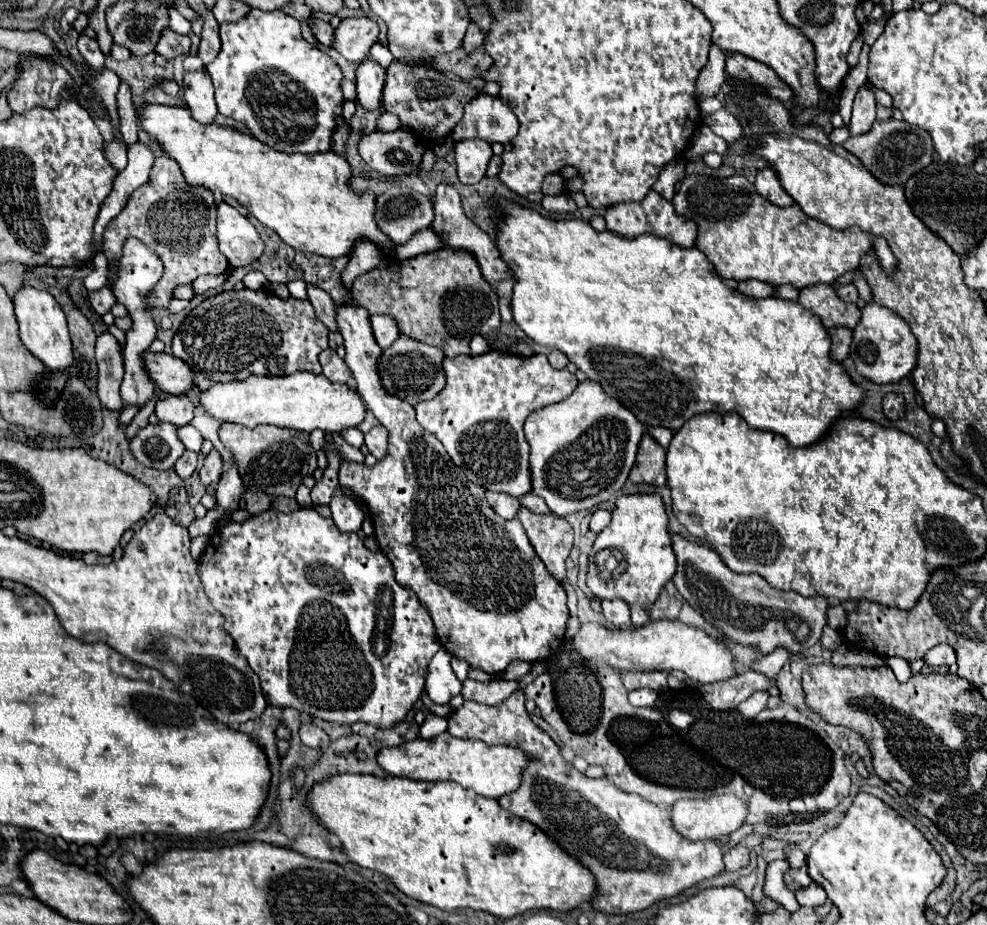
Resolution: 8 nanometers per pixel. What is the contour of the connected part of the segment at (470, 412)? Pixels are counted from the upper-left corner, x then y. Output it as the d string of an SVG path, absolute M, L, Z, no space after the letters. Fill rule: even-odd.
M488 351L480 357L460 355L460 357L446 357L444 359L444 373L446 373L446 387L430 401L416 405L416 419L418 423L430 431L448 451L452 461L466 471L468 479L482 479L482 487L486 491L508 493L512 497L522 497L530 493L530 479L528 479L528 443L524 439L522 425L526 417L542 409L546 405L558 403L572 395L578 385L576 375L554 369L546 355L530 355L520 357L504 351Z

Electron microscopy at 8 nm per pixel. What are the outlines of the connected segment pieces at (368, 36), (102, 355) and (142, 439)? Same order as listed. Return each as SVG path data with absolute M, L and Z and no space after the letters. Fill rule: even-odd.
M366 17L342 19L334 31L332 49L338 51L344 59L360 63L368 57L372 43L378 41L378 25Z
M106 331L98 337L96 341L96 357L98 365L98 397L104 407L108 409L122 409L120 403L120 383L124 375L124 365L122 365L122 355L118 341Z
M170 423L146 425L136 437L128 439L128 447L136 461L156 469L174 467L176 459L184 453L182 443L176 439L176 427Z

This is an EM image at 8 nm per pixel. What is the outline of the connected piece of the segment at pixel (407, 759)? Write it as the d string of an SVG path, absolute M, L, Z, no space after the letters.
M442 733L430 741L418 737L398 747L384 747L378 751L376 759L378 765L390 775L414 781L456 781L464 789L472 789L474 793L492 799L516 791L520 785L520 771L526 763L524 753L514 747L490 747L482 741L452 737L450 733Z

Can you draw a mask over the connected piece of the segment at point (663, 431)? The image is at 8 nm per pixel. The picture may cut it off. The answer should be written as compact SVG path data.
M646 427L646 433L652 437L652 439L658 439L658 443L666 449L668 447L668 443L670 443L670 439L672 439L672 431L670 429L666 429L666 427Z

